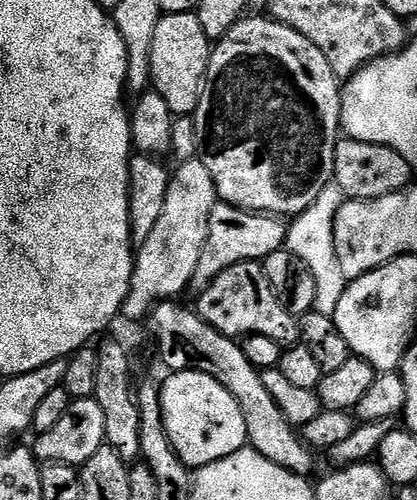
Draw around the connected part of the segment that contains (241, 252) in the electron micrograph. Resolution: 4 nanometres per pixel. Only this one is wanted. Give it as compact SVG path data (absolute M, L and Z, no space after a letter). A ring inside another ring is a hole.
M218 202L208 215L208 229L198 264L192 275L191 287L205 288L222 270L245 262L263 262L270 254L281 251L286 244L286 224L274 216L261 216L229 204Z

